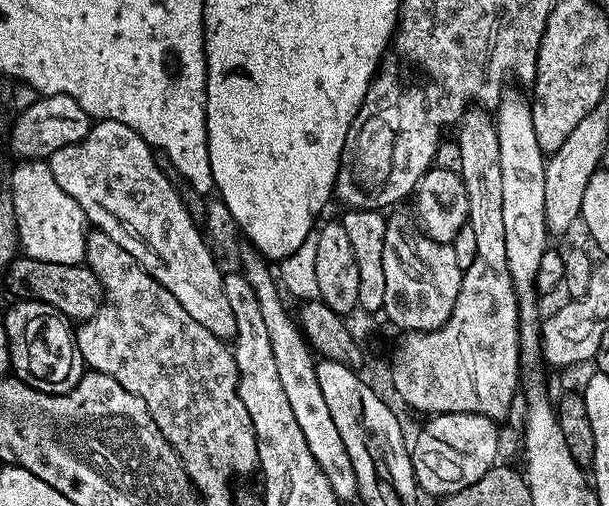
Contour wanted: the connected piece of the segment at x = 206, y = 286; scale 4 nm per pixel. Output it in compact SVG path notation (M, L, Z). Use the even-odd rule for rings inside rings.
M98 119L90 127L87 138L71 146L63 146L63 150L55 150L55 154L47 157L48 175L59 182L59 186L67 190L67 194L71 194L75 202L79 202L86 221L94 229L106 232L116 244L127 250L127 254L131 254L131 258L139 261L147 274L151 274L163 287L171 290L171 294L179 298L179 306L183 306L183 310L187 310L187 314L191 314L191 318L195 318L199 326L207 326L207 330L211 330L211 334L215 334L220 340L232 341L237 335L237 327L231 302L227 302L227 294L223 290L225 277L208 252L202 229L193 225L192 214L185 209L180 194L173 189L172 182L165 177L165 172L157 165L156 159L158 157L154 149L149 147L139 133L131 130L131 126L114 120Z

